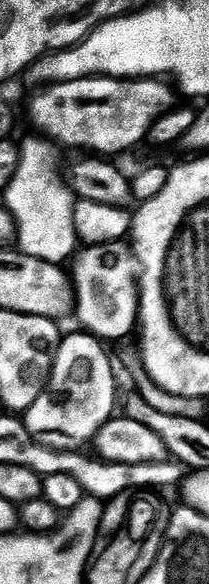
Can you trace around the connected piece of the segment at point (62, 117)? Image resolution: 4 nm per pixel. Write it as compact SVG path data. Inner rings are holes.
M93 77L53 83L37 94L40 96L32 103L32 119L40 130L37 132L61 148L85 147L85 152L112 157L115 151L143 144L154 121L177 106L175 93L164 83L152 77L135 81Z

